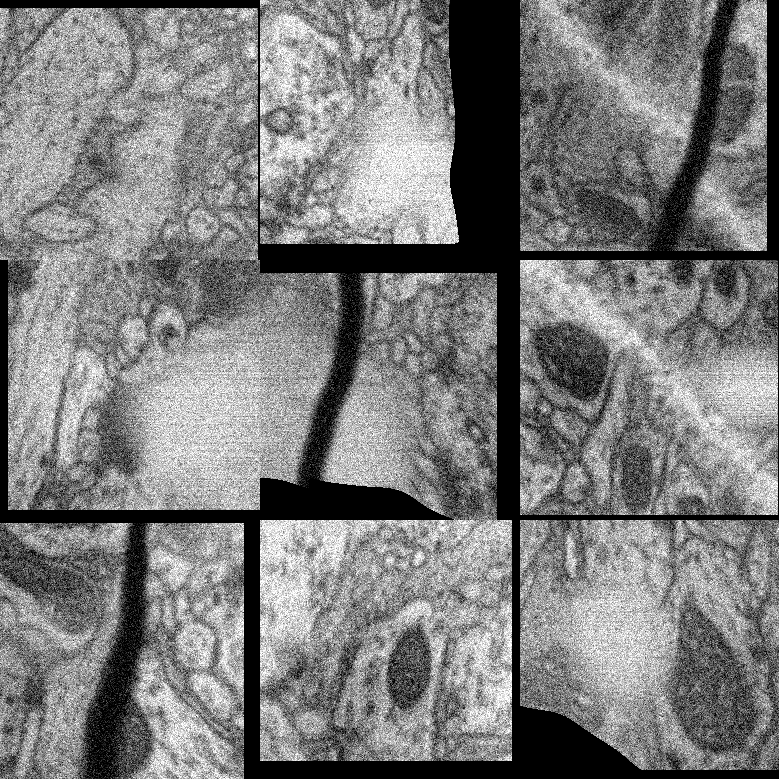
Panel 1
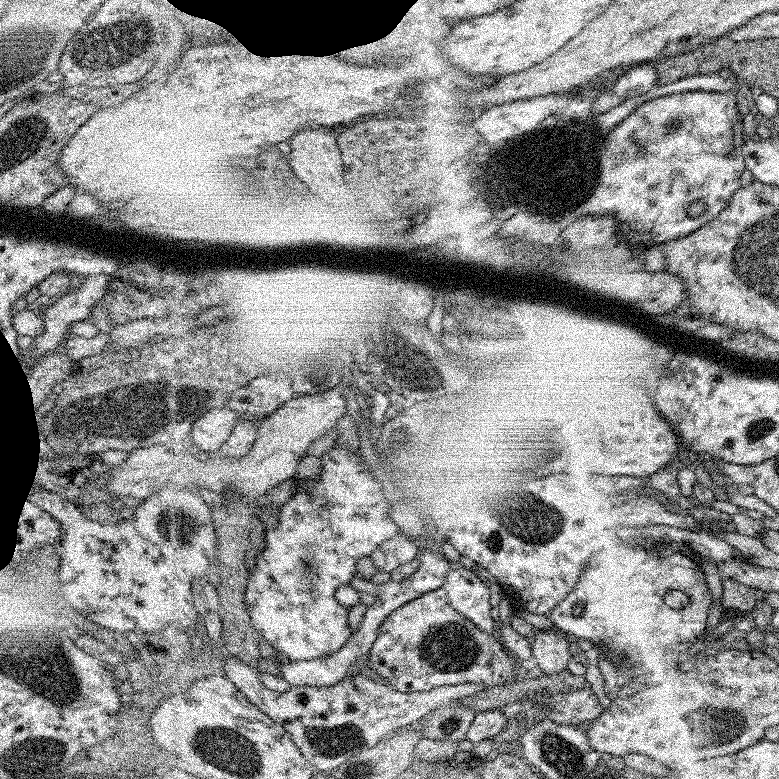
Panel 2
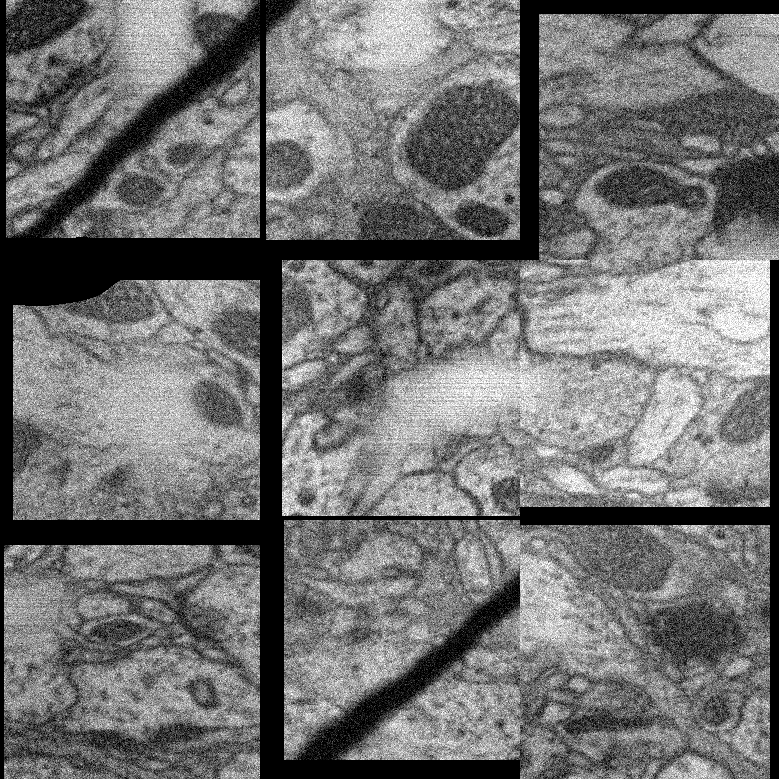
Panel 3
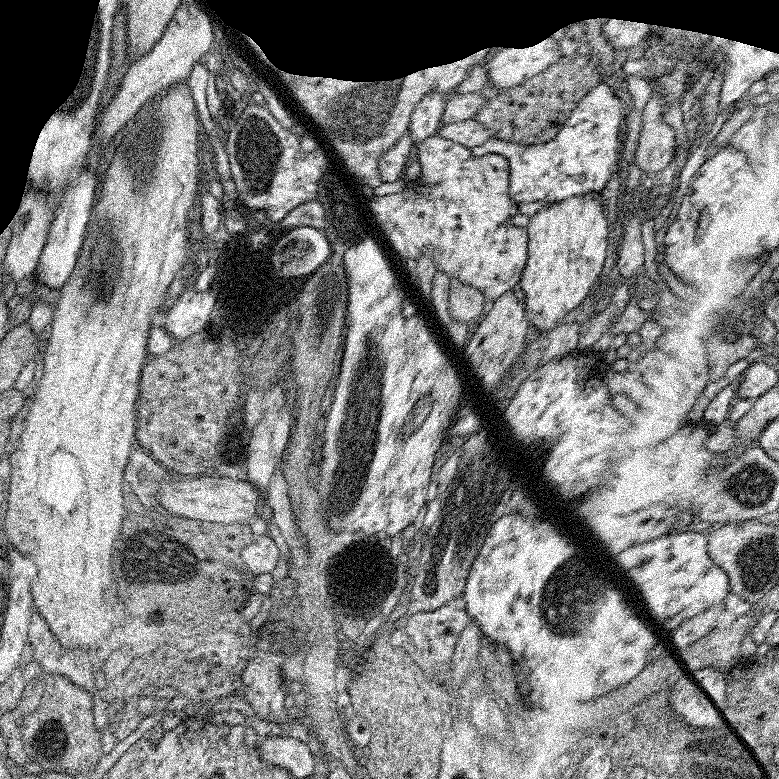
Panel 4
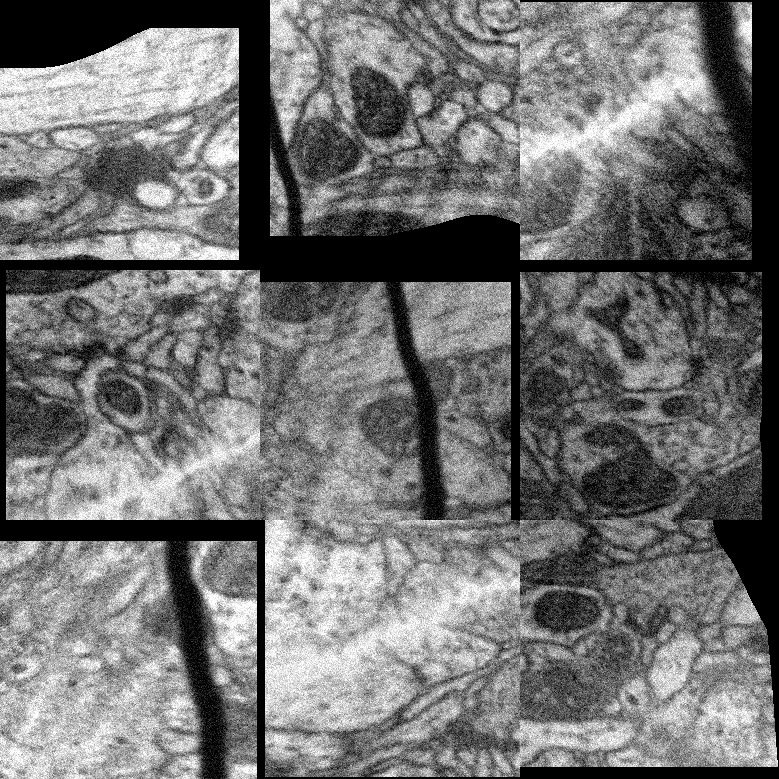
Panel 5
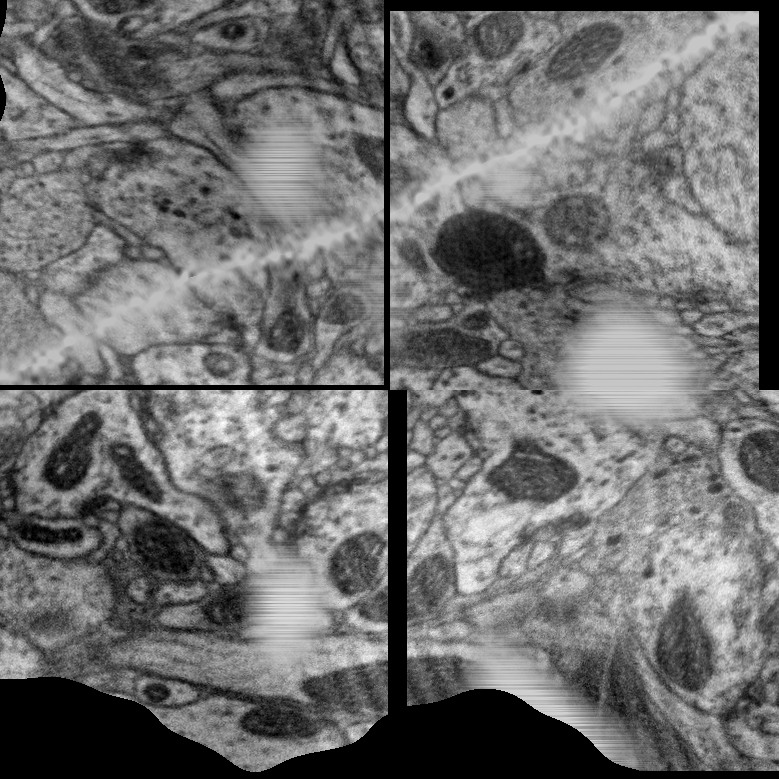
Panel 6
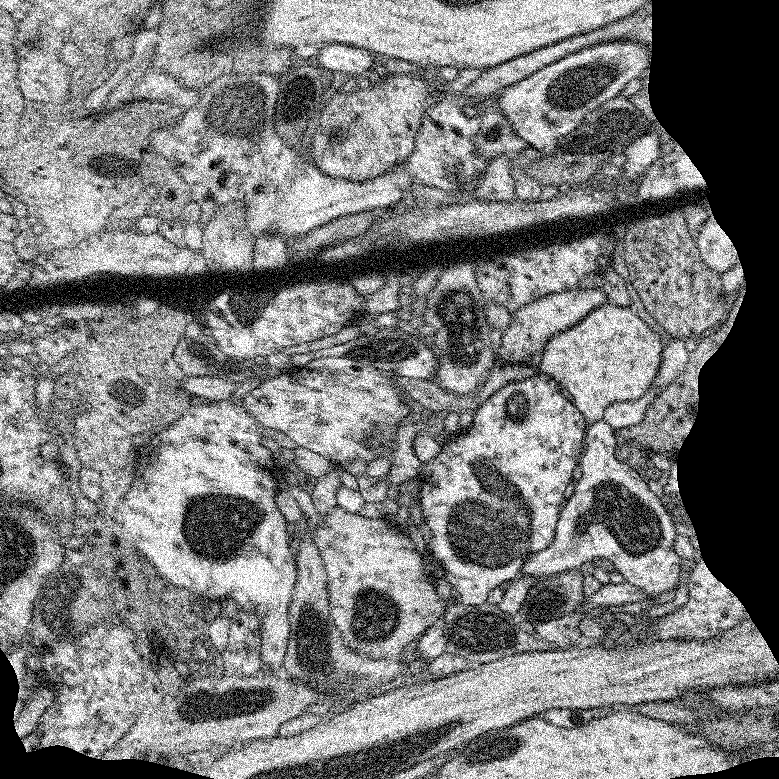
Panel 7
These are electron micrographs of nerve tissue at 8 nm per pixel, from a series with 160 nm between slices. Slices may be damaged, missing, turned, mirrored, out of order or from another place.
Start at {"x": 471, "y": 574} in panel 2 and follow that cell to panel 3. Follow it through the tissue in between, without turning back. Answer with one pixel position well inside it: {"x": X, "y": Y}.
{"x": 87, "y": 103}

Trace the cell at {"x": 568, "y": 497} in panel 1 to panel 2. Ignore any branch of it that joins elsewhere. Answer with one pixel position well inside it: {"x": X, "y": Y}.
{"x": 554, "y": 652}

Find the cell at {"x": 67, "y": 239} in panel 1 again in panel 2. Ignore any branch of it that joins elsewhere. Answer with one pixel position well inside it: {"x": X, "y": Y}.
{"x": 318, "y": 164}

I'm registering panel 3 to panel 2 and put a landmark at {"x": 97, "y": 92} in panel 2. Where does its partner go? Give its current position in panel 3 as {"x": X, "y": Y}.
{"x": 133, "y": 346}

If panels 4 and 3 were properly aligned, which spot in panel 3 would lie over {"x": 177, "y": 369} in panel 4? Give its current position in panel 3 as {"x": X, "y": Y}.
{"x": 550, "y": 388}

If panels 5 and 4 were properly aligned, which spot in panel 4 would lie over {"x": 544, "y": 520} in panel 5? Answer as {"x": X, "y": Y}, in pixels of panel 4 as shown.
{"x": 172, "y": 97}

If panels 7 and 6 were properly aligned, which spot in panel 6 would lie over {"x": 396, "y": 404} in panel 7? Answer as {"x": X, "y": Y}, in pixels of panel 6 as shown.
{"x": 342, "y": 368}

